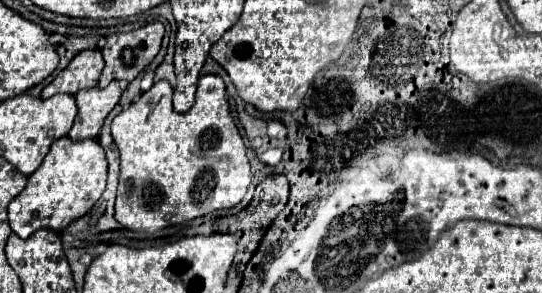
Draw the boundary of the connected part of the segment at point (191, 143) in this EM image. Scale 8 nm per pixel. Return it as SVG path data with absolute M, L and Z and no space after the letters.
M202 75L198 81L192 113L176 113L172 107L172 85L154 83L128 109L112 119L112 139L120 149L120 183L116 197L116 221L132 231L156 233L162 227L186 223L216 209L234 207L246 195L252 173L244 141L230 115L224 81L218 75Z

